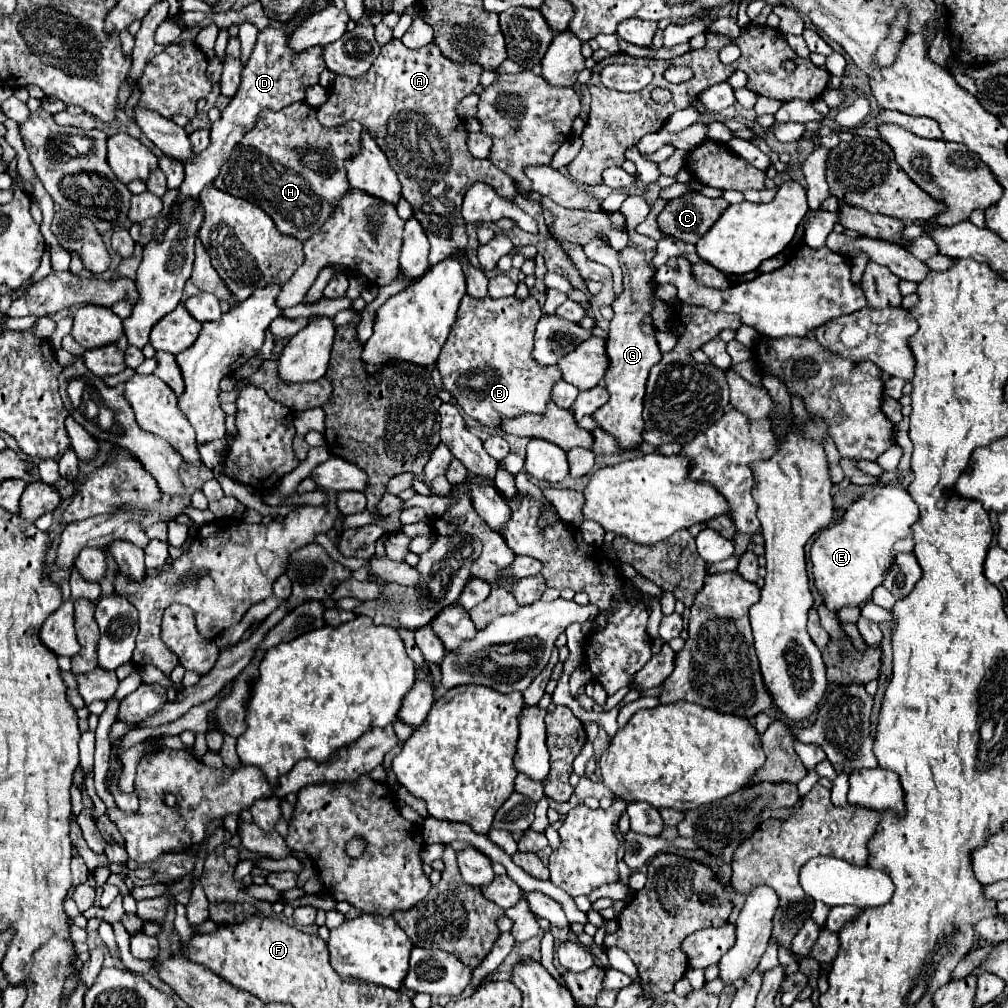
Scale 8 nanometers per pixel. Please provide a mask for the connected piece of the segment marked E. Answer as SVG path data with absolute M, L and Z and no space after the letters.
M876 484L850 504L840 522L820 530L812 548L814 586L828 610L838 612L846 604L864 606L872 590L884 582L898 552L912 552L912 524L918 520L918 506L902 484Z

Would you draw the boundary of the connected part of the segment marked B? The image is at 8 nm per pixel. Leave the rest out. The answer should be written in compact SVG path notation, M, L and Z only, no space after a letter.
M464 296L456 314L456 322L450 328L448 340L442 346L440 358L436 362L440 376L442 376L442 384L444 388L454 396L454 400L458 402L458 406L472 418L476 418L478 422L498 428L502 420L512 418L512 416L520 416L526 412L534 412L540 414L546 404L550 402L550 390L552 384L556 380L560 380L558 374L558 366L538 366L532 358L530 358L530 350L534 348L534 328L540 320L540 306L538 302L528 296L528 300L518 302L514 296L508 298L472 298L472 296Z

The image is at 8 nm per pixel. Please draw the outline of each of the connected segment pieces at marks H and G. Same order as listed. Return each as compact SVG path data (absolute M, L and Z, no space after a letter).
M294 102L278 112L264 108L256 118L254 128L246 132L246 138L242 138L242 142L234 148L230 162L222 166L220 176L212 182L212 186L260 206L282 234L306 242L324 226L330 214L334 214L338 202L346 196L348 182L344 162L360 150L360 134L362 126L358 126L358 122L348 122L340 128L322 128L316 118L316 110L304 102Z
M634 230L628 232L628 246L620 252L620 266L624 272L624 294L612 302L614 316L610 320L608 338L606 338L606 356L608 356L608 368L606 368L606 388L610 392L608 402L598 408L592 418L598 422L602 430L612 434L622 450L636 450L644 440L644 420L642 420L642 402L644 402L644 390L646 390L646 378L650 368L660 360L660 348L654 338L654 326L652 326L652 302L650 298L656 296L656 286L652 284L654 268L650 266L650 260L656 254L656 240L650 240L648 236L642 236Z

